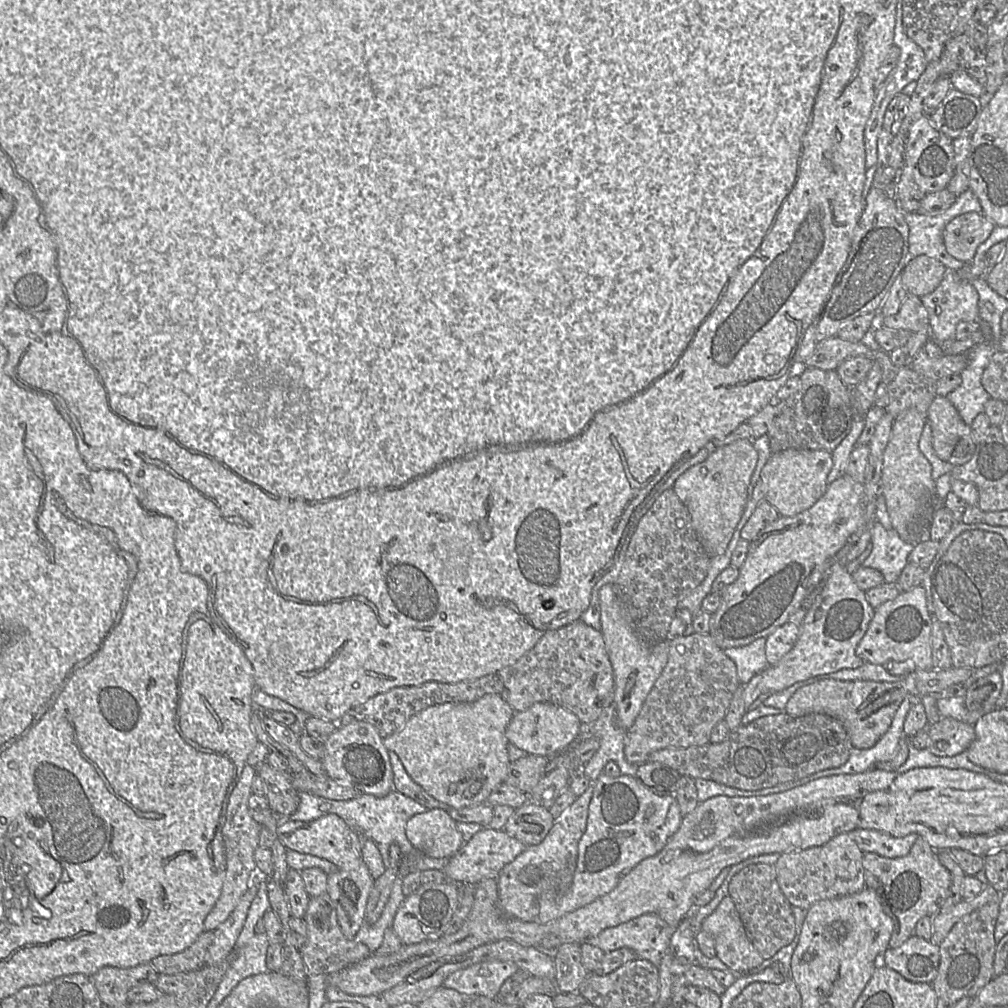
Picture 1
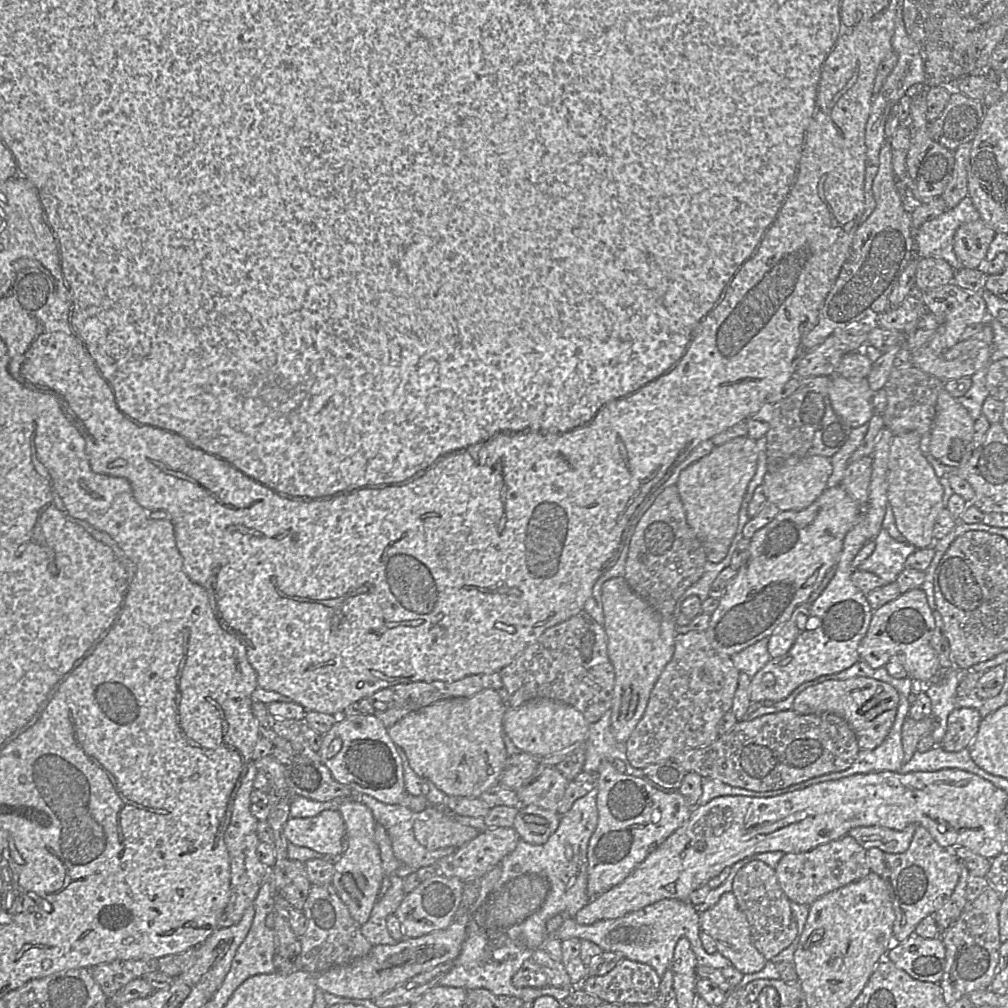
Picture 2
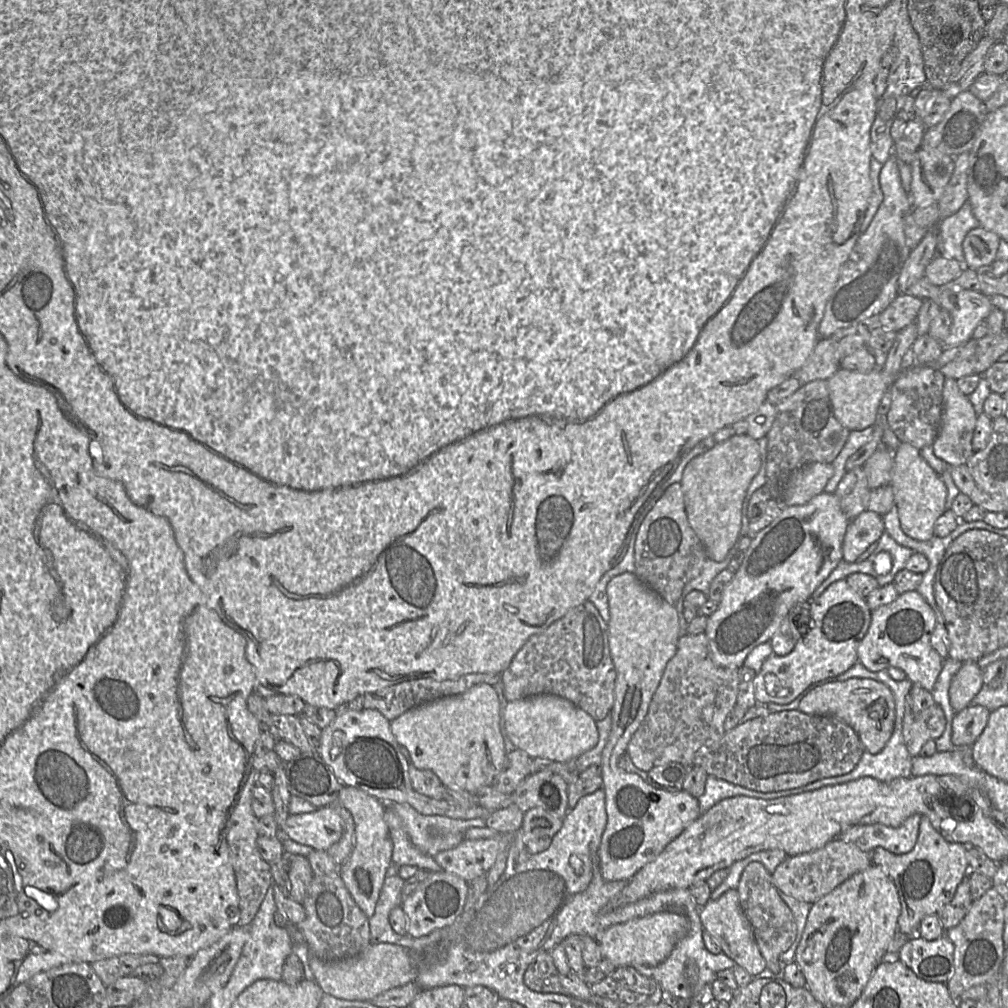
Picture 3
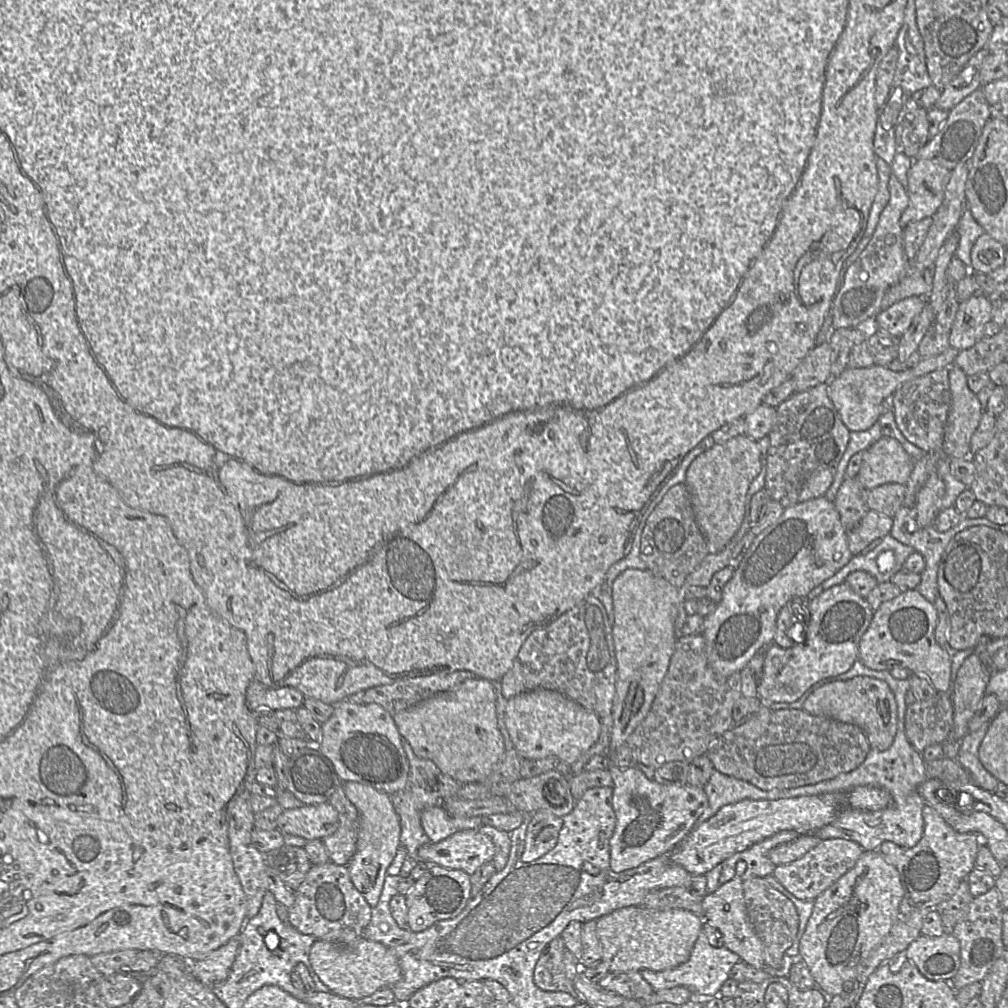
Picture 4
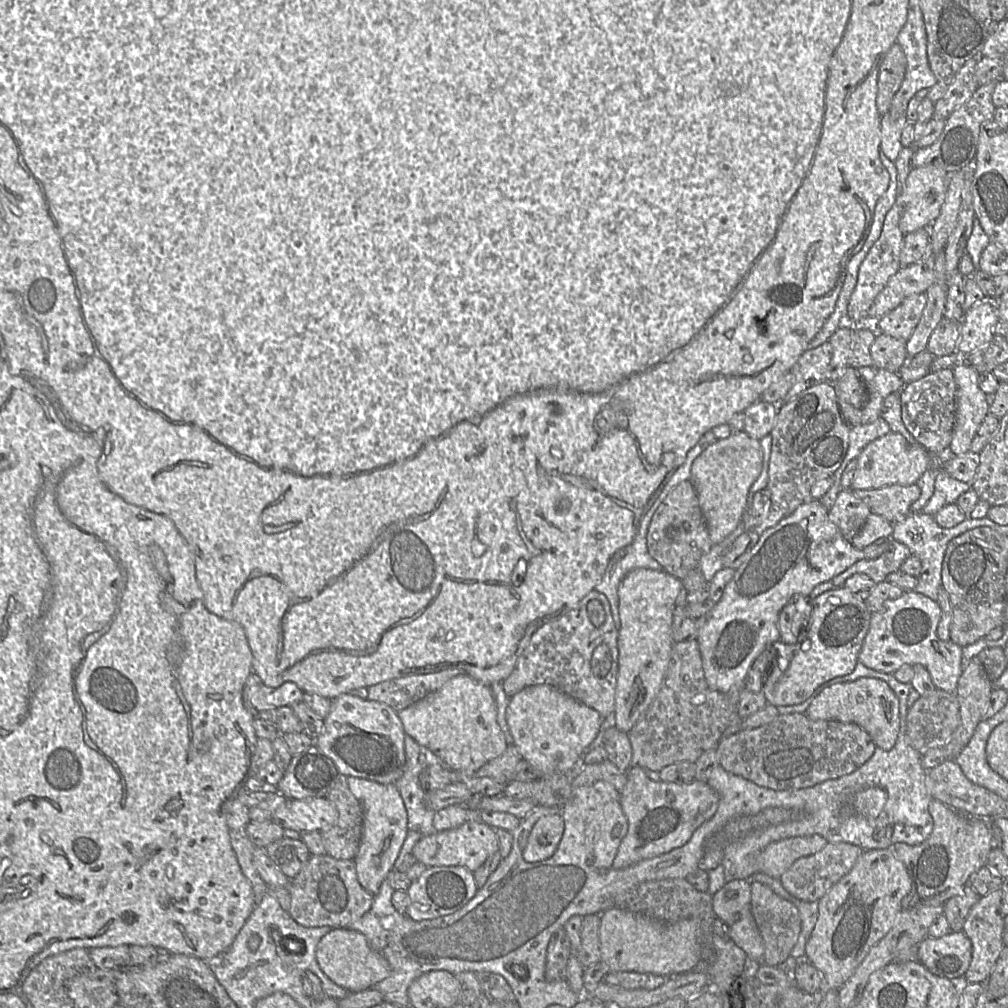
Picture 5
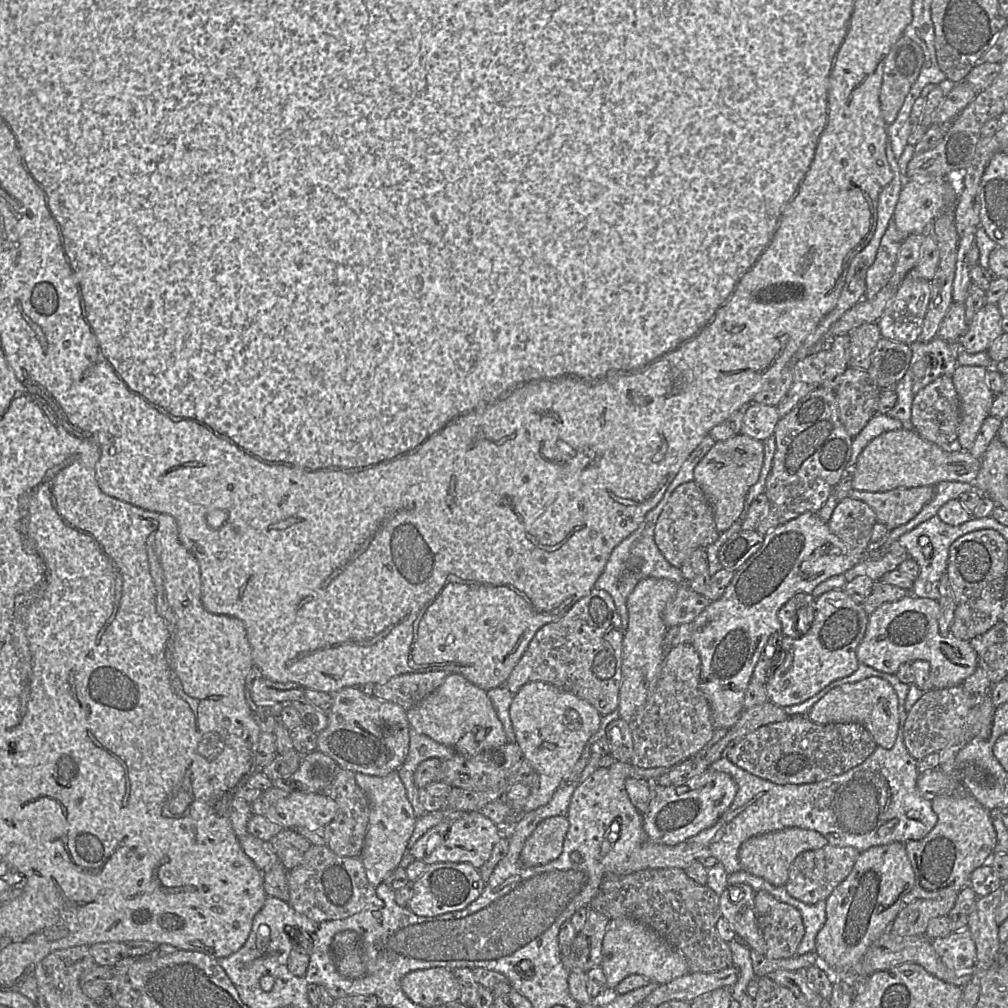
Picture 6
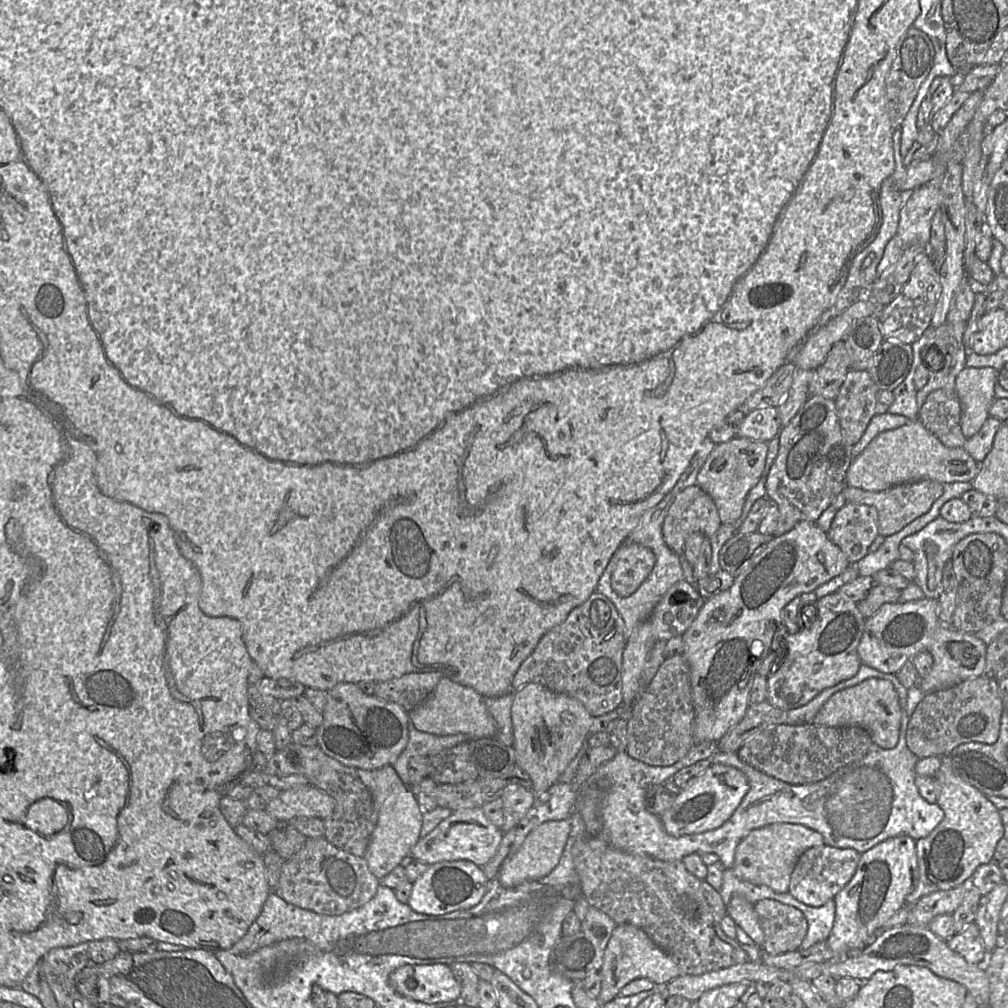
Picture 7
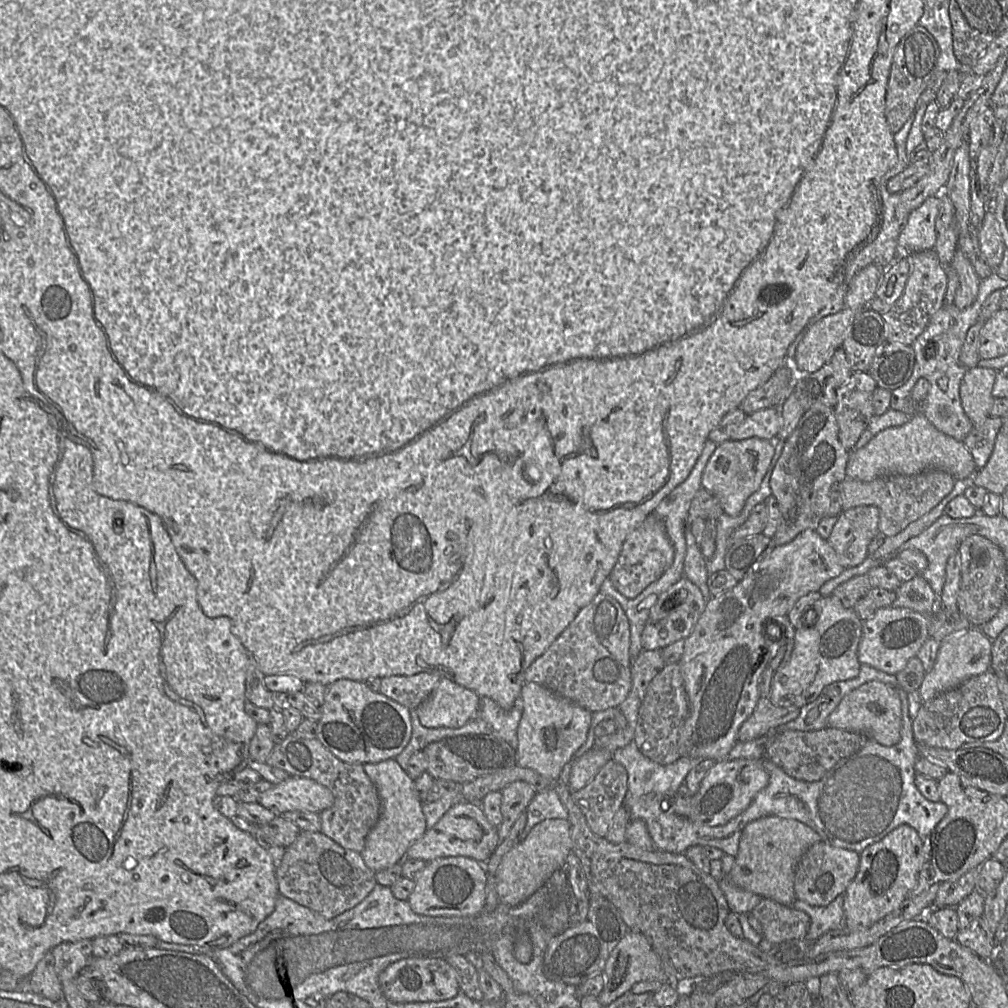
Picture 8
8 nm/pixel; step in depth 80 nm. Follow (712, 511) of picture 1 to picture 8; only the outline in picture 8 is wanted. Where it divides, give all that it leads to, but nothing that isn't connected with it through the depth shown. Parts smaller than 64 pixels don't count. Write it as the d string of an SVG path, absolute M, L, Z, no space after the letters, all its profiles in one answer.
M751 437L722 442L709 458L703 470L701 485L715 496L725 514L737 516L748 497L760 486L774 455L774 441Z

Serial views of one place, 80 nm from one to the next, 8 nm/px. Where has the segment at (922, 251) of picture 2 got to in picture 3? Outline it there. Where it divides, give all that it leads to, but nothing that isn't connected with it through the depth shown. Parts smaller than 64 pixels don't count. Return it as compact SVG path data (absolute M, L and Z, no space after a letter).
M969 201L965 202L955 214L936 225L937 256L953 259L966 267L962 243L968 232L979 226Z

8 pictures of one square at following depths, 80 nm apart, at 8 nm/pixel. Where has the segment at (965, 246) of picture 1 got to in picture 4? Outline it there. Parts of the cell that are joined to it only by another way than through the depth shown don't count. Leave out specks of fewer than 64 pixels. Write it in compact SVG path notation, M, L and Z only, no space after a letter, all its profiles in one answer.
M982 234L971 248L970 273L988 274L1004 265L1006 249L988 234Z

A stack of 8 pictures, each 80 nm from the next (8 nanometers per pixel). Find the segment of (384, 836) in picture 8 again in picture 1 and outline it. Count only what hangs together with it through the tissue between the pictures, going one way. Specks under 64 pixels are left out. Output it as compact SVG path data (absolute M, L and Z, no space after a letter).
M362 854L357 869L337 869L328 875L327 893L335 906L339 926L346 938L353 939L364 923L373 883L369 869L362 861Z

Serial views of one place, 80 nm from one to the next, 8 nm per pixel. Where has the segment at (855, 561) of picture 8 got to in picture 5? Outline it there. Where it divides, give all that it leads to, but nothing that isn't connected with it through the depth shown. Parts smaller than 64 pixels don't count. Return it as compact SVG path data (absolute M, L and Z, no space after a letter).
M841 490L834 506L829 511L829 519L838 528L844 539L851 543L853 538L861 531L871 511L860 499L853 495L853 490Z

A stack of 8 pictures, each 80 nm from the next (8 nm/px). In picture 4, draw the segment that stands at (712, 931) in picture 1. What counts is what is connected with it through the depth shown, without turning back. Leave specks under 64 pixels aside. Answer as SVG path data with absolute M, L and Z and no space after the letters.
M734 876L730 881L720 885L715 892L706 894L702 898L702 908L704 922L721 932L724 947L736 953L744 963L756 969L764 969L763 946L747 913L743 880L740 876Z

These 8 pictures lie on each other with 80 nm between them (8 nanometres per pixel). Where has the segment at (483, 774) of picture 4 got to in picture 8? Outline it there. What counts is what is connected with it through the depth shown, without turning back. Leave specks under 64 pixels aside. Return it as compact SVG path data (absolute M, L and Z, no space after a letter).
M441 677L434 691L417 707L417 715L427 728L460 728L477 715L479 700L474 691Z

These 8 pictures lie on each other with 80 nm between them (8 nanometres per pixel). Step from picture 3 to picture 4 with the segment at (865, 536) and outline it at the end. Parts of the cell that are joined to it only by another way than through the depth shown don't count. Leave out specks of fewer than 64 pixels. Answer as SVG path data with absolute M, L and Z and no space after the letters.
M869 510L859 525L848 532L848 549L853 556L861 554L874 540L890 534L892 518Z

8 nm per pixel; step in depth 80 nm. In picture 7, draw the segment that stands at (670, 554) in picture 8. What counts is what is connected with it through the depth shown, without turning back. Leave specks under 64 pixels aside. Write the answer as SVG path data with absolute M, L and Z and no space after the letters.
M624 541L612 557L616 560L616 566L611 576L611 585L623 597L637 591L656 562L651 549L631 541Z

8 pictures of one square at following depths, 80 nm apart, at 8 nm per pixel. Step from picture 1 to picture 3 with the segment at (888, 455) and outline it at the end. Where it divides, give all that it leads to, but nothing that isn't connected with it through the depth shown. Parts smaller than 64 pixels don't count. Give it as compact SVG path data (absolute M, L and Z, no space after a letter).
M901 442L893 455L889 486L893 490L901 529L914 540L928 541L934 536L936 521L946 508L947 488L940 475L921 456L920 450L911 444Z

